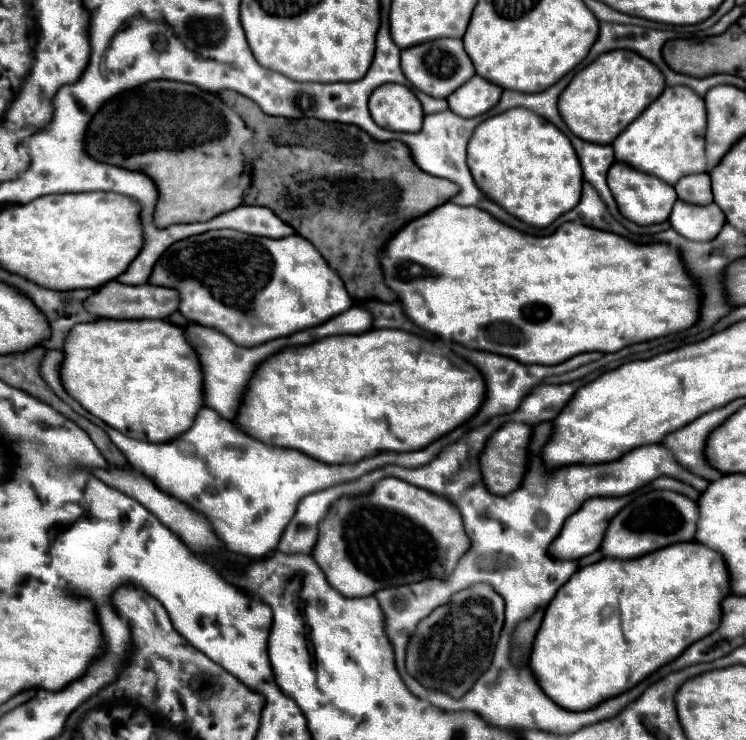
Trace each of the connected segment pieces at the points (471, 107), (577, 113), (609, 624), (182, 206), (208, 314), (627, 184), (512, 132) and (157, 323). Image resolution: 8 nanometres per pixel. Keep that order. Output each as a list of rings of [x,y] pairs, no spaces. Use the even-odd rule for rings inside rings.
[[[472,76],[466,84],[462,84],[462,88],[454,90],[454,94],[450,94],[446,100],[450,110],[456,112],[458,116],[474,118],[494,108],[500,96],[502,96],[500,86],[490,84],[488,80],[482,80],[480,76]]]
[[[612,50],[600,54],[572,78],[558,100],[558,110],[578,138],[612,144],[614,138],[662,94],[664,86],[662,72],[650,60],[632,50]]]
[[[682,542],[682,544],[672,544],[670,548],[660,548],[658,552],[650,552],[646,556],[634,558],[634,560],[616,560],[616,558],[604,558],[596,564],[584,566],[580,568],[576,574],[572,574],[572,578],[558,590],[558,594],[554,596],[554,600],[548,604],[546,612],[544,612],[544,620],[542,626],[534,638],[532,644],[532,652],[530,652],[530,668],[534,670],[538,684],[542,686],[542,690],[558,704],[564,706],[566,710],[588,710],[598,706],[602,700],[606,698],[614,698],[630,688],[634,688],[638,682],[642,682],[644,678],[648,678],[652,672],[656,672],[660,666],[676,660],[690,644],[702,640],[704,636],[712,634],[720,622],[722,622],[722,600],[730,594],[730,574],[726,568],[726,562],[722,560],[722,556],[718,556],[718,552],[712,552],[710,548],[706,548],[704,544],[698,542]]]
[[[154,80],[112,98],[94,116],[86,134],[88,154],[94,160],[136,172],[146,172],[156,182],[160,190],[160,200],[156,206],[156,226],[160,228],[182,222],[206,222],[218,214],[238,208],[244,200],[252,176],[252,162],[246,162],[244,154],[244,146],[248,140],[252,140],[250,128],[246,128],[244,120],[228,104],[224,104],[218,94],[200,90],[192,84],[170,80]]]
[[[210,230],[168,248],[156,262],[152,282],[180,292],[180,312],[206,328],[224,332],[242,346],[292,336],[338,316],[354,304],[340,276],[302,236],[250,236],[236,230]]]
[[[612,164],[608,170],[608,186],[618,202],[620,212],[640,224],[640,226],[648,226],[648,224],[658,224],[668,220],[672,206],[676,202],[676,192],[674,186],[670,184],[662,184],[662,180],[658,180],[656,176],[642,176],[642,172],[634,172],[632,168],[626,168],[626,164]]]
[[[512,108],[478,124],[468,142],[468,166],[484,194],[538,228],[572,210],[582,194],[582,168],[568,136],[526,108]]]
[[[96,320],[72,328],[64,342],[62,382],[90,414],[130,438],[174,440],[204,406],[204,376],[184,328],[168,320]]]

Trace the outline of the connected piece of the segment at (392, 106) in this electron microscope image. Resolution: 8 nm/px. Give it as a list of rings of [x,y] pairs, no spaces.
[[[402,84],[378,86],[370,96],[370,114],[378,126],[396,132],[418,132],[424,118],[420,100]]]

